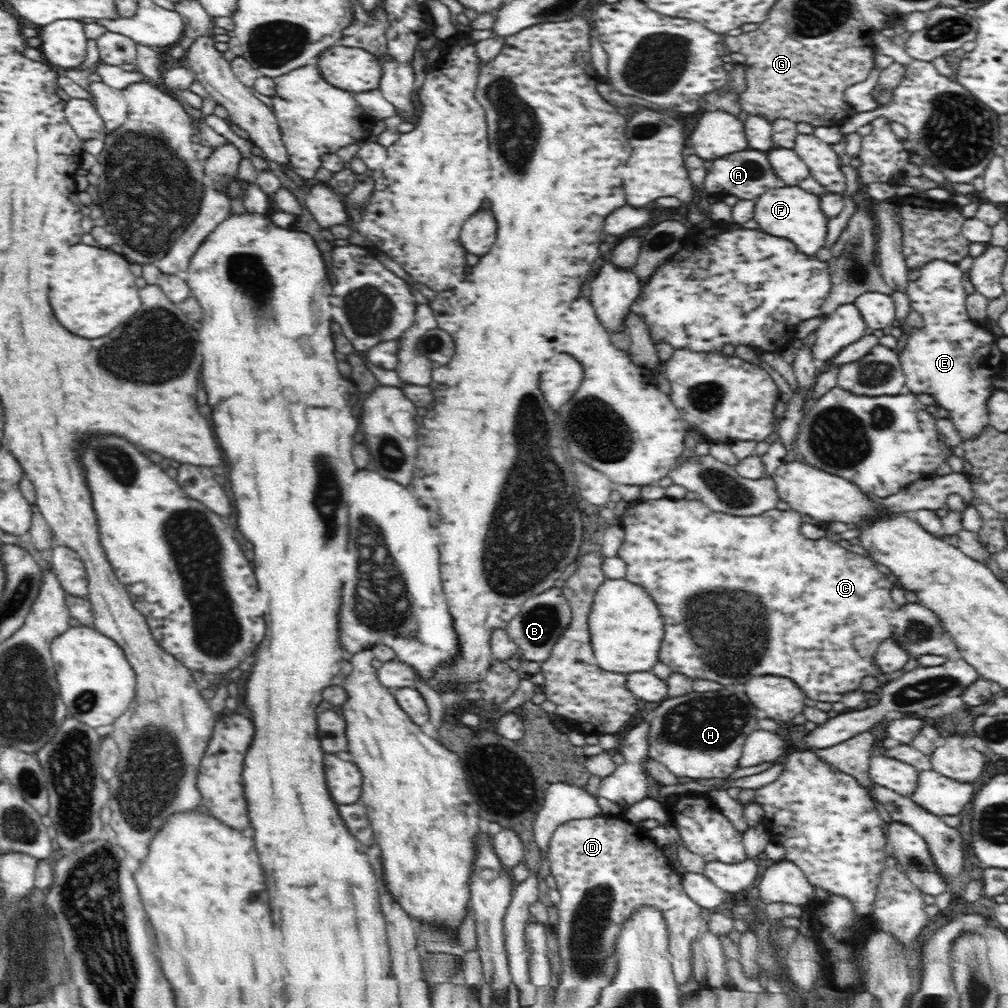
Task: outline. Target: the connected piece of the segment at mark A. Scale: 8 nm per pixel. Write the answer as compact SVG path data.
M748 148L730 155L721 156L714 162L716 164L712 164L708 168L706 178L704 178L706 192L722 194L722 196L734 196L734 198L738 199L750 198L750 200L754 200L754 198L758 198L760 194L764 194L770 188L783 186L783 180L775 172L768 159L767 151Z

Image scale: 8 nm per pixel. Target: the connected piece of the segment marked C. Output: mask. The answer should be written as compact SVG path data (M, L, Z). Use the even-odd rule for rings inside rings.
M666 496L660 499L640 499L630 503L620 518L620 527L624 531L624 540L622 541L622 544L620 544L617 557L620 558L620 560L624 560L624 564L626 564L623 579L635 582L640 586L640 588L648 588L646 591L652 594L652 601L656 602L656 604L660 604L660 608L658 609L660 610L660 614L662 614L662 618L664 618L664 638L660 645L659 661L662 662L662 664L666 664L674 674L686 676L691 678L693 681L711 680L720 683L723 686L730 686L730 684L746 684L746 682L752 680L756 674L758 674L758 676L782 675L785 676L786 679L794 680L797 686L800 686L802 691L806 692L806 696L812 698L812 700L818 700L818 702L840 702L848 691L855 691L856 688L860 688L862 678L872 676L872 672L876 672L876 670L874 670L874 652L876 652L876 648L883 643L882 640L886 640L886 638L890 636L890 632L894 631L890 630L890 628L894 628L894 623L890 622L890 620L894 620L896 610L898 610L899 606L891 597L893 583L888 580L886 574L882 574L882 572L876 568L874 561L870 561L868 558L860 556L860 554L856 554L856 552L852 552L852 550L846 550L844 546L840 546L838 541L834 542L834 540L824 540L824 537L822 540L810 540L810 538L806 538L802 533L802 524L804 523L802 515L794 509L781 510L776 507L754 516L734 516L733 514L724 514L724 512L714 512L714 510L710 509L710 506L700 498L686 499L684 497L683 499L672 499L672 497ZM772 630L774 630L774 632L780 632L780 630L782 630L782 644L768 644L768 636L772 634Z

